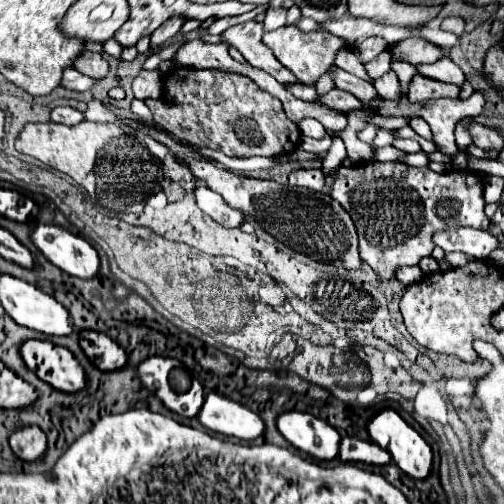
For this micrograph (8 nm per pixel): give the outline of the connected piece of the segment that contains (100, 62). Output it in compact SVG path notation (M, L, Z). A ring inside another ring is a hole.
M87 49L73 61L73 67L79 73L83 73L87 77L93 77L93 79L103 79L109 71L107 61L99 53L93 53L93 51L87 51Z

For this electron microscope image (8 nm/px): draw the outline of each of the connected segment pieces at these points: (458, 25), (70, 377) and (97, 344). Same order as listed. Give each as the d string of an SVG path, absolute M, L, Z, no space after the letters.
M445 17L443 23L441 23L441 29L451 31L455 35L461 35L463 33L463 27L465 27L465 21L461 17Z
M29 339L21 343L19 353L23 363L55 389L73 393L85 385L85 371L65 347L53 345L51 341Z
M83 331L81 339L81 349L89 357L93 365L97 365L101 371L113 371L121 365L125 365L127 357L125 351L105 333L99 331Z

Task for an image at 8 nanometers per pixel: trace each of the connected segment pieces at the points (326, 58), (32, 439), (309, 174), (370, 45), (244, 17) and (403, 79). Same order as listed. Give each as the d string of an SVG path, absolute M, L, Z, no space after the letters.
M285 25L281 29L269 31L263 35L263 43L273 51L273 55L279 59L281 65L285 65L303 85L315 85L317 79L329 69L329 65L335 59L335 53L345 45L339 37L327 33L327 31L313 31L303 33L295 25Z
M37 425L21 427L17 433L9 437L9 445L13 453L23 461L35 461L39 459L47 449L47 435Z
M297 169L289 175L289 185L307 187L311 191L321 191L325 185L325 175L321 169Z
M370 37L365 39L361 44L355 46L353 52L356 57L365 64L386 50L387 45L387 41L381 37Z
M263 4L259 5L254 10L244 13L242 15L218 19L217 21L215 21L215 23L213 23L213 25L211 25L208 33L212 35L221 35L221 33L229 27L236 25L237 23L244 23L249 20L253 20L258 14L265 13L267 9L268 4Z
M393 61L391 69L397 73L399 83L401 83L401 97L405 97L405 95L407 95L409 81L411 81L411 77L417 73L417 69L415 69L413 65L409 65L409 63L403 63L403 61Z

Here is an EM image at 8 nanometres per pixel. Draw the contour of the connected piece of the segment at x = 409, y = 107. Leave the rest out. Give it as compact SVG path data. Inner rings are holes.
M475 91L469 99L439 99L439 101L425 101L425 103L411 103L407 99L401 101L385 101L377 107L377 113L383 117L423 117L431 131L433 131L433 143L439 147L439 151L447 153L447 155L455 155L457 153L457 145L451 143L451 133L457 125L459 119L463 117L477 117L481 115L485 109L485 93L483 91Z

